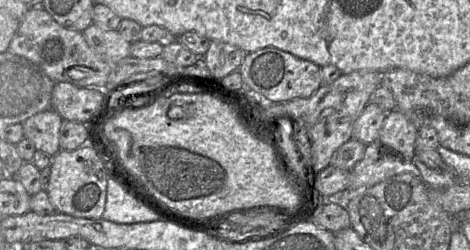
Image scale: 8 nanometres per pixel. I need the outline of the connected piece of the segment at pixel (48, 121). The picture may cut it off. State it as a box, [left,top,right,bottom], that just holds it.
[24,109,62,157]

